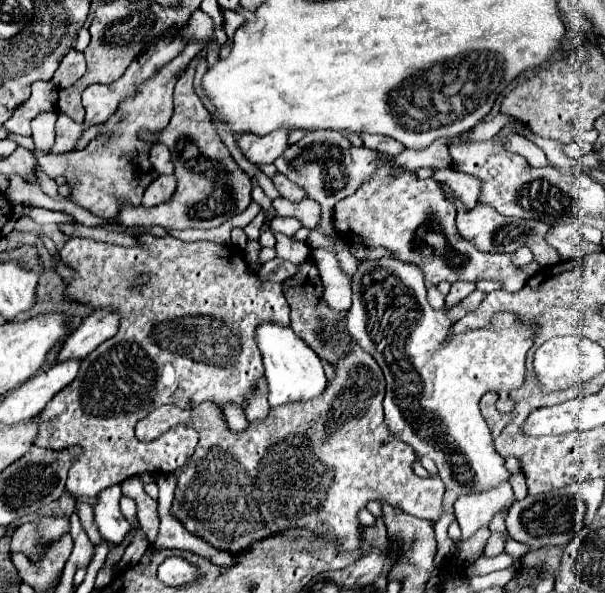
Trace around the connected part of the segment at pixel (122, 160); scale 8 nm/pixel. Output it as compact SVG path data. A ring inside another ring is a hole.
M186 47L176 59L166 63L162 71L152 79L150 83L144 83L144 87L138 89L138 93L132 99L126 99L118 105L118 111L100 127L100 133L94 141L90 141L80 151L70 153L38 153L38 165L48 177L64 175L68 183L72 185L72 195L76 197L76 203L90 213L110 219L116 217L118 205L116 197L126 197L132 201L132 205L138 205L142 199L144 189L150 185L150 181L158 175L152 171L152 167L146 161L146 155L150 151L150 143L138 141L138 129L150 129L160 131L166 127L166 123L172 117L172 91L176 77L182 69L190 63L190 59L200 53L202 47Z

